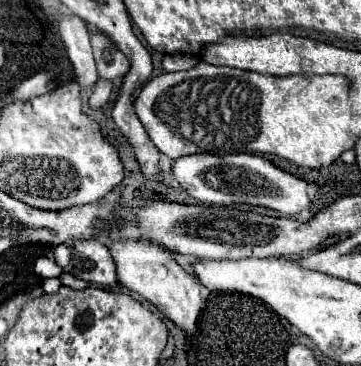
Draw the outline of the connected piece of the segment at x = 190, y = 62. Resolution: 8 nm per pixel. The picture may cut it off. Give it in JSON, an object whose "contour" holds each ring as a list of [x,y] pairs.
{"contour":[[[164,57],[162,67],[164,71],[184,71],[198,63],[198,57]]]}

